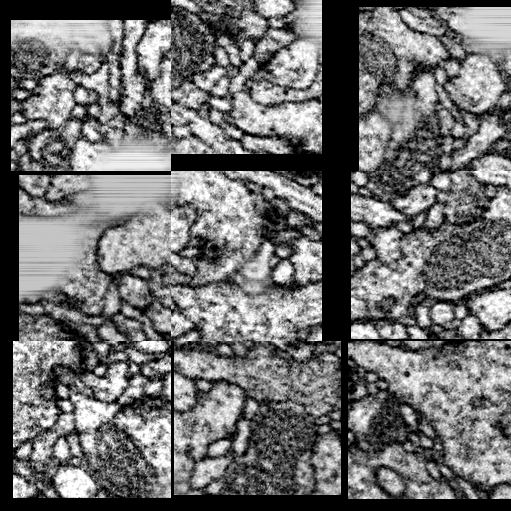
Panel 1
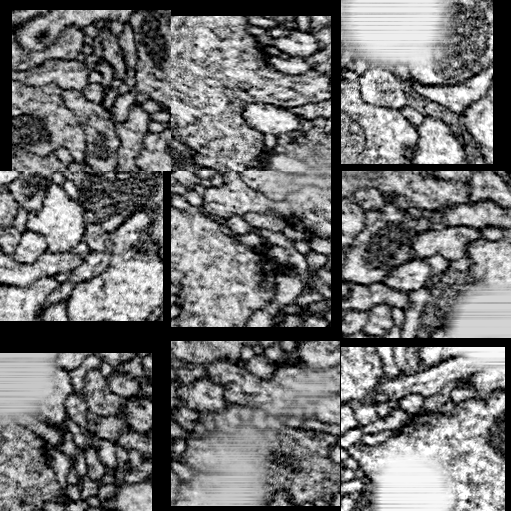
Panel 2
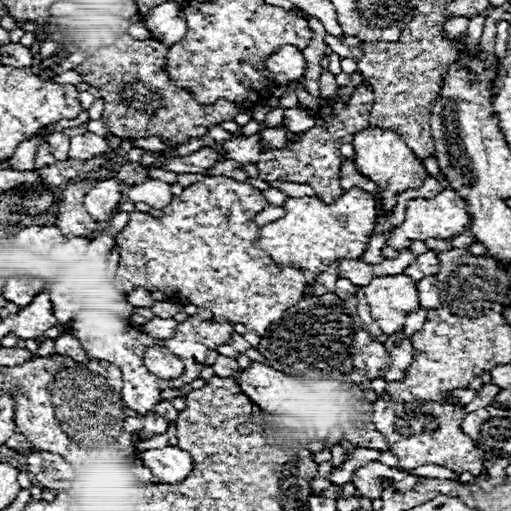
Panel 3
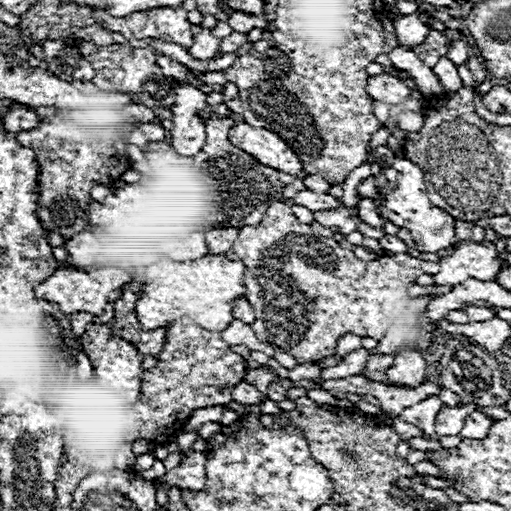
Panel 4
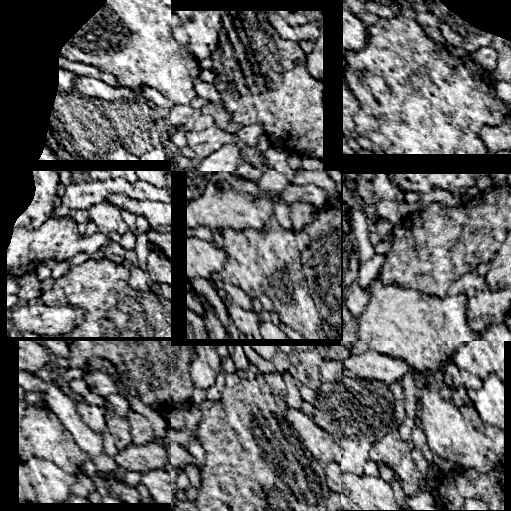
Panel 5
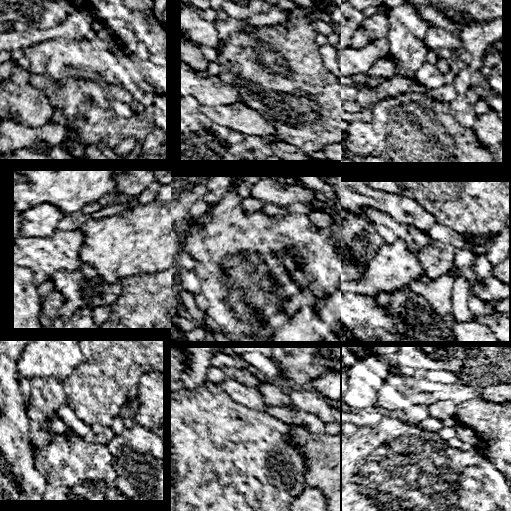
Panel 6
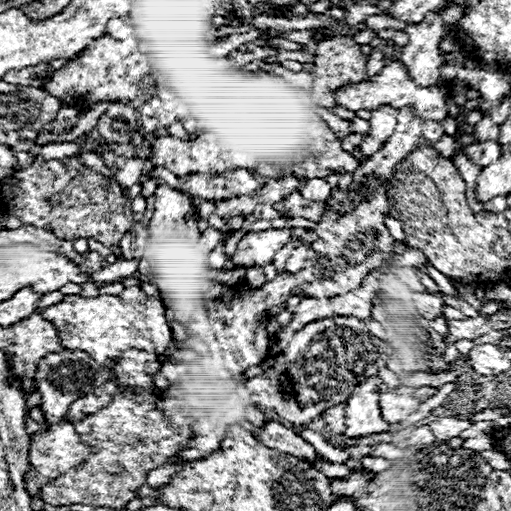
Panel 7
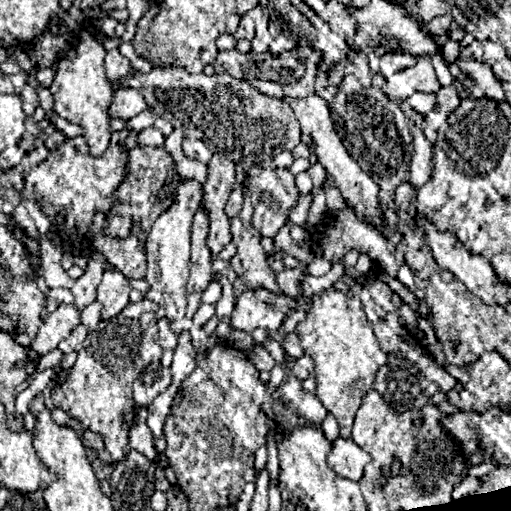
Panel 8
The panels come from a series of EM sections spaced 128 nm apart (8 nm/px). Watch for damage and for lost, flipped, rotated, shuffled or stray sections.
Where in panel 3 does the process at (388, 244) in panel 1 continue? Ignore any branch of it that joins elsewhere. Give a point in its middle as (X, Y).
(39, 239)

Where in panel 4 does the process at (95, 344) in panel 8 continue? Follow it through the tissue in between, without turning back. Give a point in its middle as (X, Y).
(169, 24)

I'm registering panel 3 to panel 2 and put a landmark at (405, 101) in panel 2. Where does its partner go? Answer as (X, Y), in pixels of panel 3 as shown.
(26, 458)

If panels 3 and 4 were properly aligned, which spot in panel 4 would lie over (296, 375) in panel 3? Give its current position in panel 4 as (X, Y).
(246, 157)

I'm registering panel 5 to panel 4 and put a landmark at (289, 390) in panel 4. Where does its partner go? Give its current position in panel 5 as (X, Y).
(362, 188)

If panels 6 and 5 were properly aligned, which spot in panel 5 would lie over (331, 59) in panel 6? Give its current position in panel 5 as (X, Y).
(198, 474)

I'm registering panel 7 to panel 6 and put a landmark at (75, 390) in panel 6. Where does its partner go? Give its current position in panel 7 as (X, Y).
(87, 474)

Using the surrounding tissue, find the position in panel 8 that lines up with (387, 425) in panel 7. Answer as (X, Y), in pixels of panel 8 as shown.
(418, 58)

